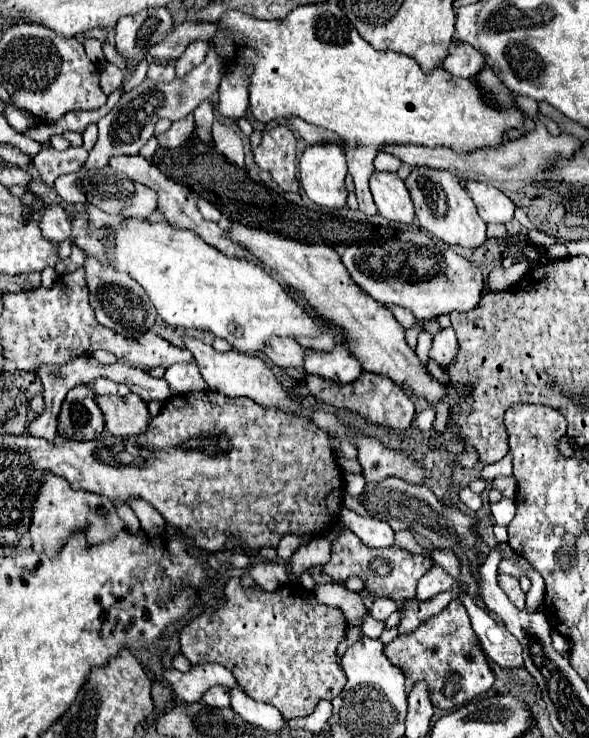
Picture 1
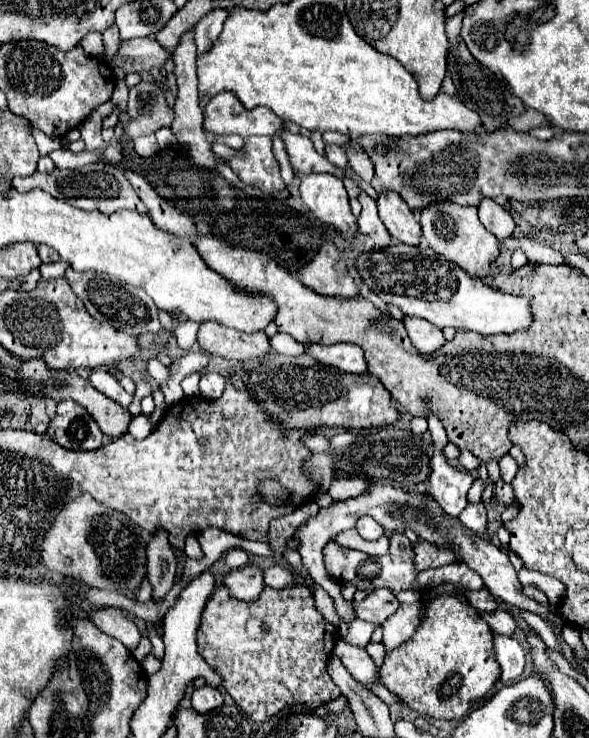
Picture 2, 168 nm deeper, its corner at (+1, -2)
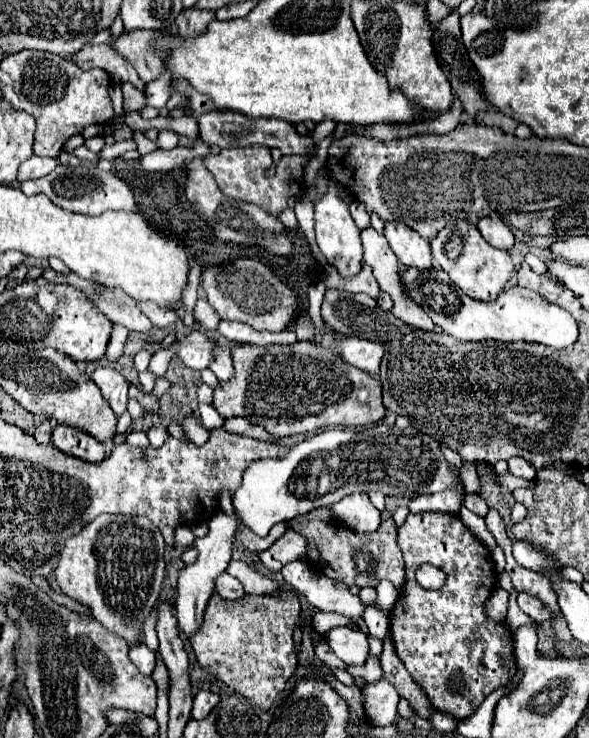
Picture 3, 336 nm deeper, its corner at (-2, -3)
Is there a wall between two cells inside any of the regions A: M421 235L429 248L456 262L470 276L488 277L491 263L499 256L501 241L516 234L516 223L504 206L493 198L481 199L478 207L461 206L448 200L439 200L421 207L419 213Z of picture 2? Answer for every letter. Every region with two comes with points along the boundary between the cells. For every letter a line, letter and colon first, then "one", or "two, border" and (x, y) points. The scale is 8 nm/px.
A: two, border (477, 207), (478, 220), (500, 241)

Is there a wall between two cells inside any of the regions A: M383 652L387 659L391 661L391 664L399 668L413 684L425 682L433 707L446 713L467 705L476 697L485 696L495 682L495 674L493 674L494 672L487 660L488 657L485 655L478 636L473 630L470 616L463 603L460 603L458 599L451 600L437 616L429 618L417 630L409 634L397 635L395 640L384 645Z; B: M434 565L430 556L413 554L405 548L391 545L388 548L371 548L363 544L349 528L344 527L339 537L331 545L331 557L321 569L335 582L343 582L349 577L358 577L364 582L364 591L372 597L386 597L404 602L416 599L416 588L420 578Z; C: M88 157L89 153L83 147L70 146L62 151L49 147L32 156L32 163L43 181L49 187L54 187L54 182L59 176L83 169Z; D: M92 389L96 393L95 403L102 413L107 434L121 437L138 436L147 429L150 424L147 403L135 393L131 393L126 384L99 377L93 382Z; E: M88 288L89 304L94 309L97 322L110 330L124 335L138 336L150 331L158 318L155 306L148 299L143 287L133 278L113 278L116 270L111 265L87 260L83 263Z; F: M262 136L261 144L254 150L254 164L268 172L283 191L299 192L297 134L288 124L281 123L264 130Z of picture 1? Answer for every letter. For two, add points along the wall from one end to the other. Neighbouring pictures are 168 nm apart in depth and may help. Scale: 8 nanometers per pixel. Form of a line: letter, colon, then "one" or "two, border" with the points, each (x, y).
A: one
B: one
C: one
D: two, border (130, 393), (124, 396), (115, 394), (96, 395)
E: one
F: one

